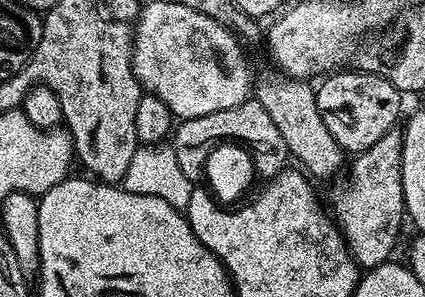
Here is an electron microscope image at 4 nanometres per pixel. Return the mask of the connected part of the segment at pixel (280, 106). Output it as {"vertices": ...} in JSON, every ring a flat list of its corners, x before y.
{"vertices":[[270,69,262,79,260,76,256,80,255,102,263,105,263,109,267,109,271,121,275,121,275,126,279,128,283,141,287,141,290,156,294,160,297,158,302,163,300,166,314,180,329,179,341,166,346,166,347,152,339,145,339,141,335,141,335,137,331,137,331,129,323,125,323,117,317,104,317,93,312,82,291,79,276,69]]}

